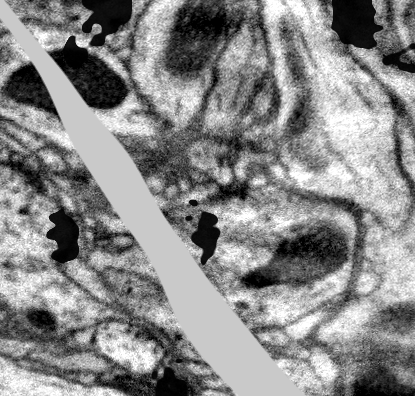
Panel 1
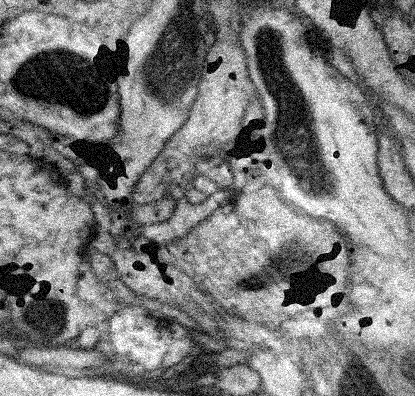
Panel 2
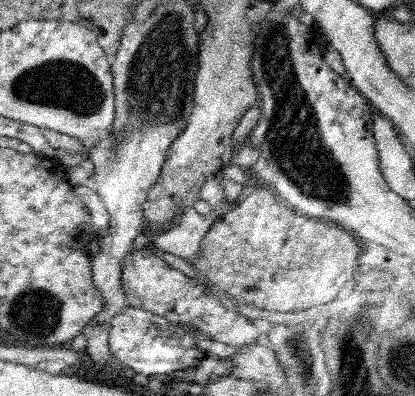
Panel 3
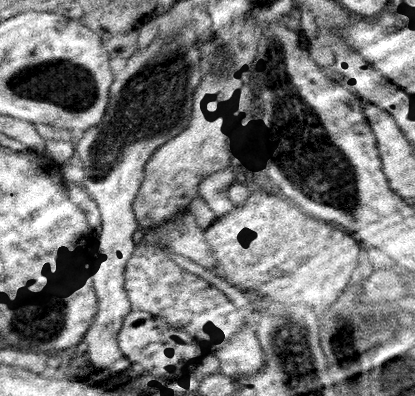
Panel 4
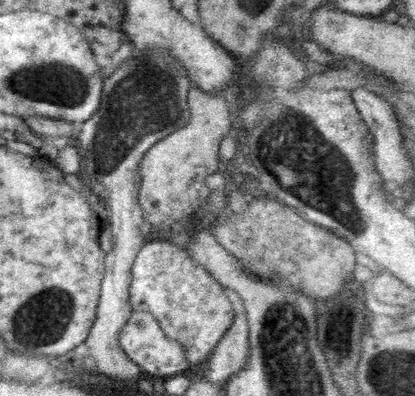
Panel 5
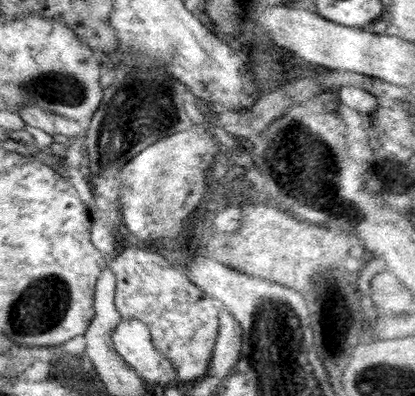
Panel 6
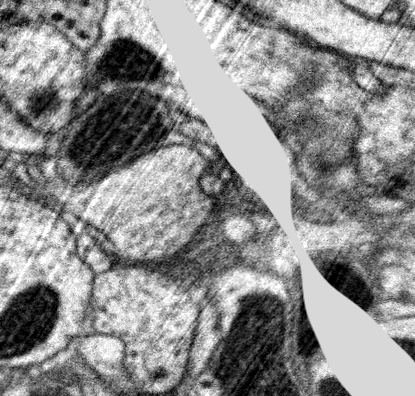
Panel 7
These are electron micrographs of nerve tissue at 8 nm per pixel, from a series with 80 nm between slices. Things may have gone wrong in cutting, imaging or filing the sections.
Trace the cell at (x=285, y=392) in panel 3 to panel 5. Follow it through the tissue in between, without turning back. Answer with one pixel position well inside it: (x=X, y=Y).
(x=230, y=357)

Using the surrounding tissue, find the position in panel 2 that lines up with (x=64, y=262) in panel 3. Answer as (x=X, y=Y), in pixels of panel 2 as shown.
(x=72, y=267)

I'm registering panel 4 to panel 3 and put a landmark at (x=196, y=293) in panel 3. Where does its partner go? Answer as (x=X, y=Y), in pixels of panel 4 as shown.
(x=195, y=287)

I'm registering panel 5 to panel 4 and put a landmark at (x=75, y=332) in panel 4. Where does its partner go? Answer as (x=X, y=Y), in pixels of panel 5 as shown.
(x=79, y=331)

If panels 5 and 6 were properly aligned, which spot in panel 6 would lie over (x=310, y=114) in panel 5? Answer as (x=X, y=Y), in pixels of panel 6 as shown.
(x=308, y=114)

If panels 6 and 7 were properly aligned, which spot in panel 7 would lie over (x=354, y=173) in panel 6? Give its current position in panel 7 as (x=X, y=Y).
(x=373, y=169)

